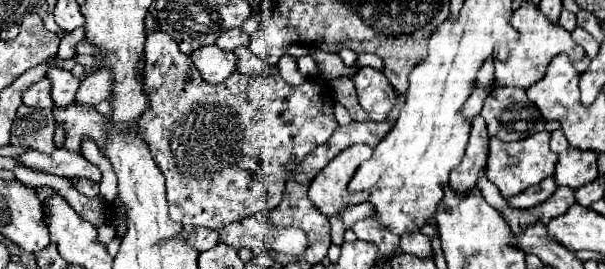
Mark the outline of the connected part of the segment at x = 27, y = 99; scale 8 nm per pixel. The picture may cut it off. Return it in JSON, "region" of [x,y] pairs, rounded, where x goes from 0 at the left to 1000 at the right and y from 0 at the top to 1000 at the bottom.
{"region":[[[78,294],[51,316],[51,331],[45,331],[45,346],[38,346],[38,390],[45,398],[88,398],[88,368],[84,368],[84,309]]]}

